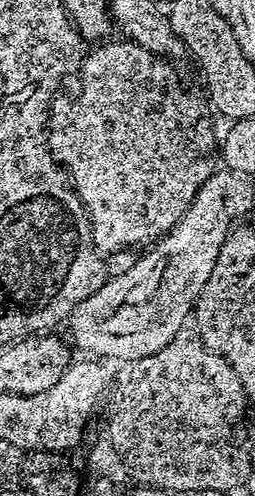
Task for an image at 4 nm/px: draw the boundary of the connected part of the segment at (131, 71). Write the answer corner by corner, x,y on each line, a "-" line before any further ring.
121,41
122,43
110,42
99,42
95,46
98,48
91,55
89,52
83,58
80,64
80,74
77,76
77,79
79,78
78,96
75,99
55,98
50,108
50,122
48,124
50,152
65,167
74,191
80,197
82,204
85,205
90,218
90,228
94,234
94,246
102,253
142,249
147,245
157,243
163,235
168,234
184,217
184,213
190,208
204,183
214,175
216,170
214,159
216,163
216,152
220,147
219,136
214,136
214,123
210,120
211,112
208,110
207,100
201,94
198,96
196,92
189,91
182,84
182,79
178,76
177,69
174,68
177,66
171,60
160,55
153,55
148,49
129,41

